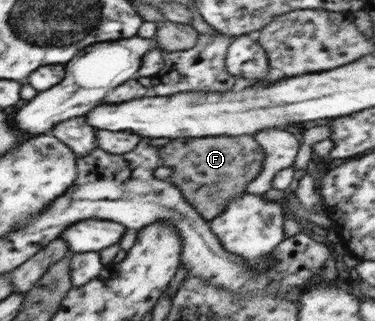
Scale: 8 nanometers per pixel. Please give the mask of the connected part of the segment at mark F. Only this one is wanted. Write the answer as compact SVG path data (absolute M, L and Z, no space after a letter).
M252 135L175 138L169 140L165 146L159 147L159 153L161 165L173 167L175 173L179 173L199 185L199 195L195 195L191 199L191 201L195 201L192 206L203 219L209 221L217 217L233 198L246 191L248 183L255 181L255 178L261 173L266 158L263 148Z

